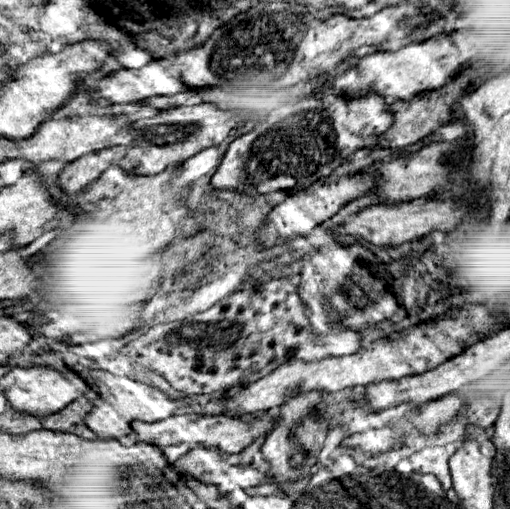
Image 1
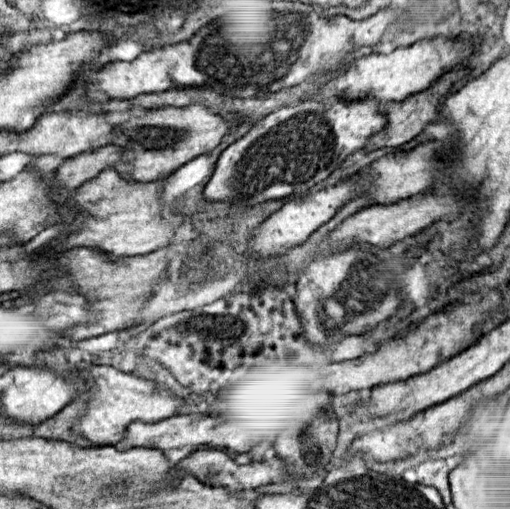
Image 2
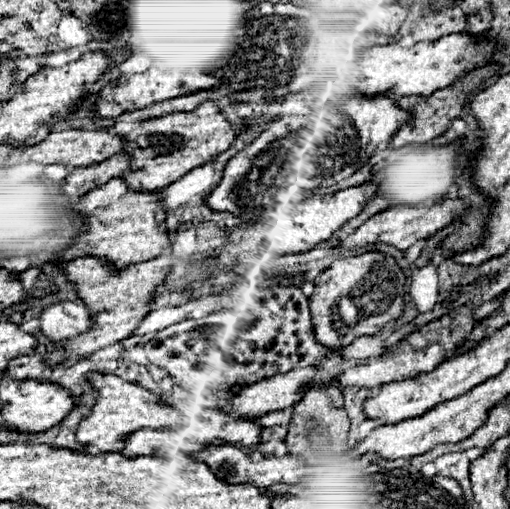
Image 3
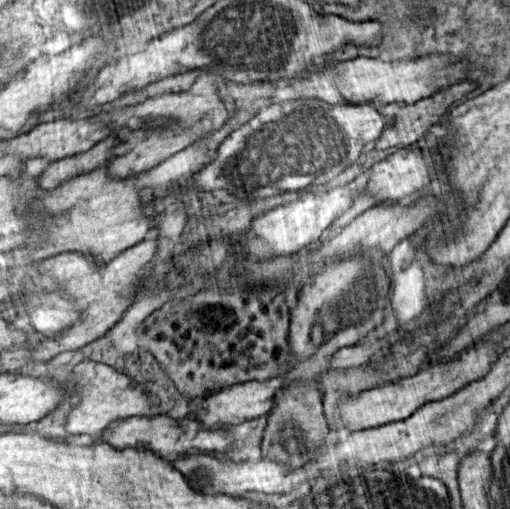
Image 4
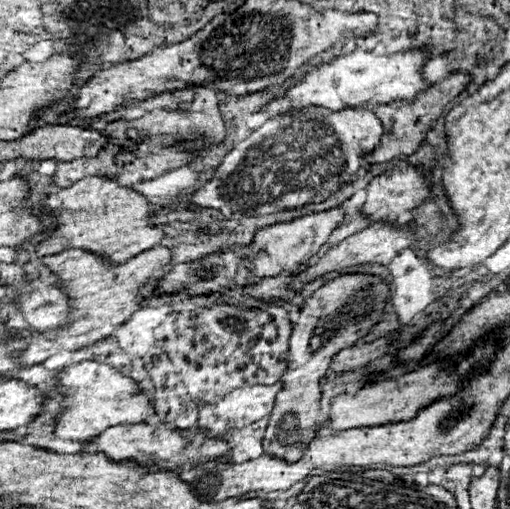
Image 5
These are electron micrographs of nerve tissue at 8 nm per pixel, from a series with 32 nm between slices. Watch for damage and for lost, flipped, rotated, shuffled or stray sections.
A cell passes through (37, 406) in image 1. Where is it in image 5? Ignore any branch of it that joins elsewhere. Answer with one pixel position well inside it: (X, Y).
(1, 403)

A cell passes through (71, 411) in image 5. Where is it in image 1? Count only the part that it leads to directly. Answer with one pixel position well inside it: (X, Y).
(123, 400)

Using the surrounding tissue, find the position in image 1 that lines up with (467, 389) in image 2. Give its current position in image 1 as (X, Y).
(459, 389)

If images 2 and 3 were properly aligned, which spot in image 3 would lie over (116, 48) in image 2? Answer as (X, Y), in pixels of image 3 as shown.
(130, 62)

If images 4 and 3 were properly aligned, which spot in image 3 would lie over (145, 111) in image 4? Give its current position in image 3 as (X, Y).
(151, 130)

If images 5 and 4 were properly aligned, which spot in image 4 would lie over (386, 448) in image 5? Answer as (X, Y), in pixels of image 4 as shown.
(385, 448)

